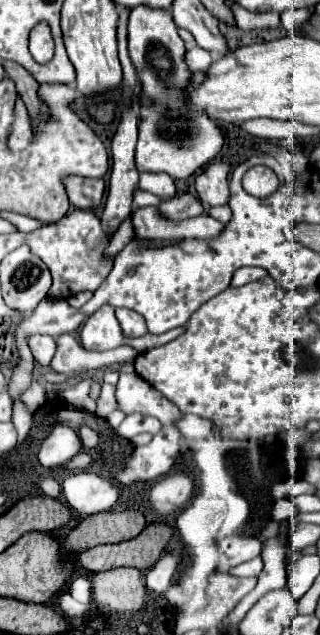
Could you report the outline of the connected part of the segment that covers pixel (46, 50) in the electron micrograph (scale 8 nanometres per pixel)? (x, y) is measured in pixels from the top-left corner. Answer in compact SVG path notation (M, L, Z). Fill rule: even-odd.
M41 25L33 29L31 35L31 55L37 63L47 63L53 57L53 37L49 35L49 27Z

